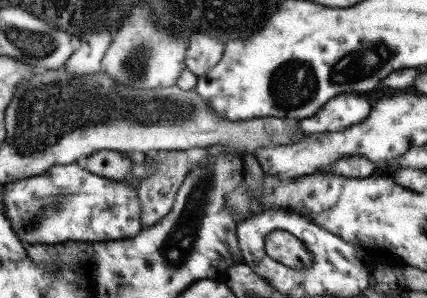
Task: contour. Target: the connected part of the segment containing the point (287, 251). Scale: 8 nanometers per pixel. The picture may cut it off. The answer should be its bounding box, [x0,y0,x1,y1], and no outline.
[265,230,313,269]

